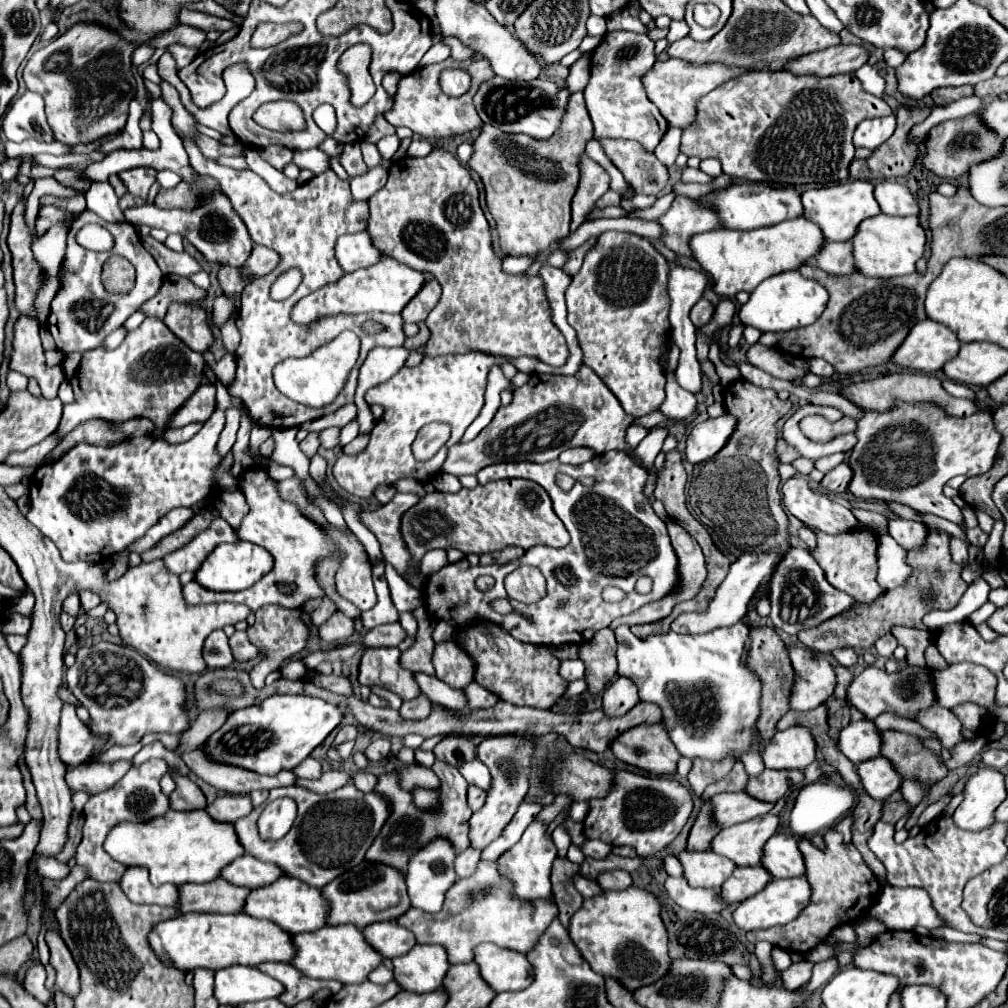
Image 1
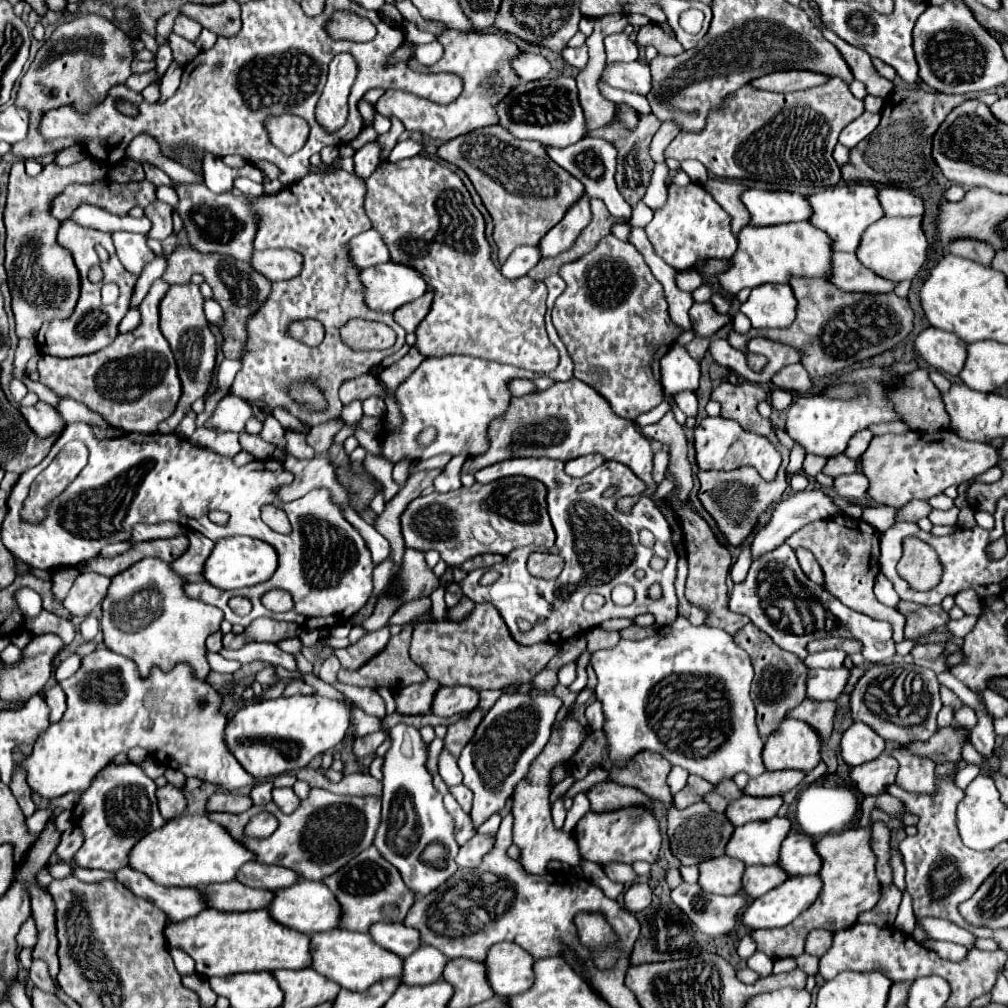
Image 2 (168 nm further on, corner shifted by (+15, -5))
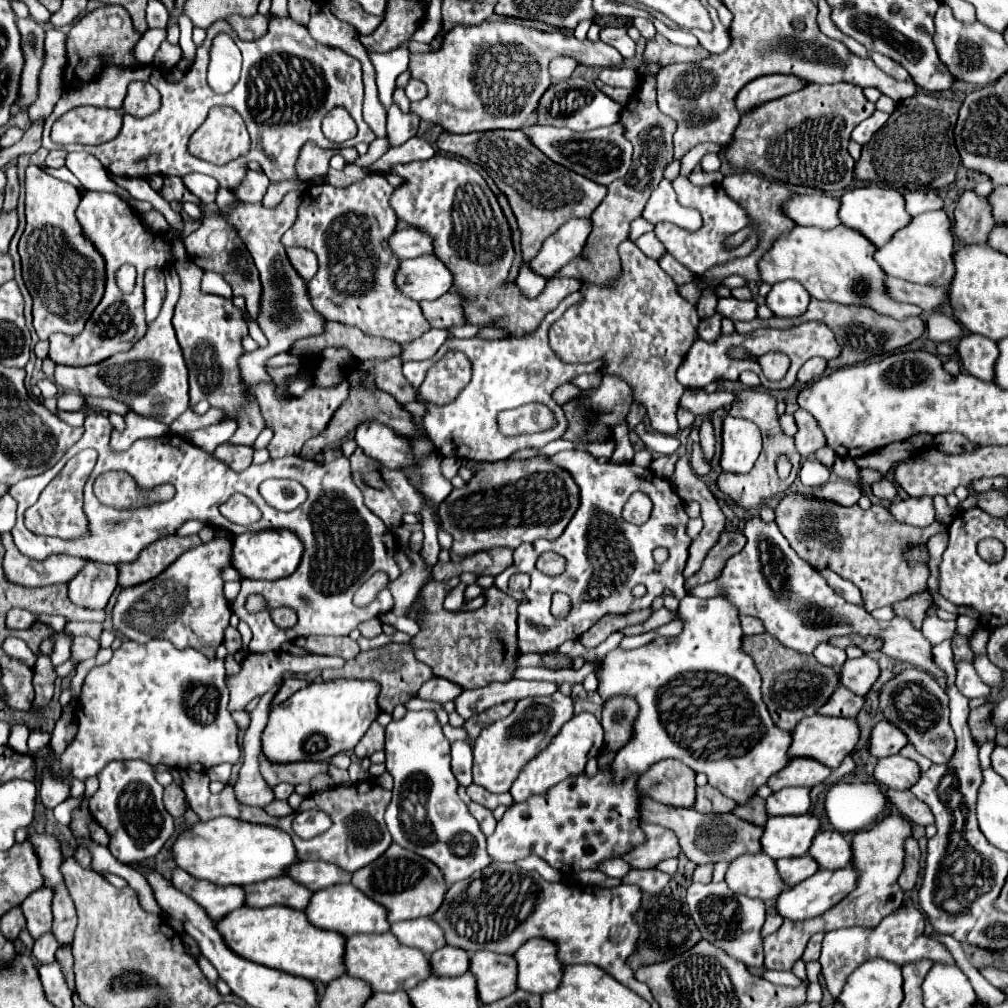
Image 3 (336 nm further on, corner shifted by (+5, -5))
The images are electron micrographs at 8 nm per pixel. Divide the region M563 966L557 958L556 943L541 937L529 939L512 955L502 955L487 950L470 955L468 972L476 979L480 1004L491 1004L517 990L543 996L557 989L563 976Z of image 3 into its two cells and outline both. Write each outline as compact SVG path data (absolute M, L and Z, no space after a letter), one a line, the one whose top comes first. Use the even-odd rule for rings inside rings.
M535 937L519 947L513 957L517 962L517 989L541 996L557 989L564 965L557 958L556 943Z
M487 950L470 955L468 972L476 979L480 1004L491 1004L517 990L517 962L512 955Z

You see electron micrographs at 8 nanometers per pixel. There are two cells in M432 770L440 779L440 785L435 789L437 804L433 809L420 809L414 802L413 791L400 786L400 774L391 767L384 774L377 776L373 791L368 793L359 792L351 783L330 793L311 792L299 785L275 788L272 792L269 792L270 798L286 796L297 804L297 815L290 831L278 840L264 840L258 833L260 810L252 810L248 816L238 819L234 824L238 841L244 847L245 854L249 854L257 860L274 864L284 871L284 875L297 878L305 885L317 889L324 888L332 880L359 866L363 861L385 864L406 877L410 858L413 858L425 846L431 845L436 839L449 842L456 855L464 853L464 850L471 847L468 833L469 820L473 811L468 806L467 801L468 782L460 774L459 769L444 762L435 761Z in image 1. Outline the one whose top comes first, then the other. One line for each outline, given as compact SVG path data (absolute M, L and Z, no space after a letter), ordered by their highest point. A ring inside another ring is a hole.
M435 761L432 770L440 779L440 785L435 789L437 804L433 809L420 809L415 804L413 791L400 786L400 774L397 770L390 767L384 774L377 776L373 793L379 794L386 801L389 807L389 816L383 822L374 843L368 848L365 861L385 864L406 877L410 858L413 858L425 846L431 845L436 839L449 842L456 855L464 853L464 850L471 847L468 833L469 820L473 811L467 801L468 782L460 774L459 769L444 762Z
M353 784L333 790L330 793L316 793L307 790L303 786L292 785L288 787L275 788L269 792L270 798L280 798L286 796L291 798L297 804L297 815L290 831L286 836L278 840L264 840L258 833L258 820L260 819L260 810L252 810L245 818L240 818L235 822L234 828L238 841L244 847L244 853L253 856L257 860L268 862L278 866L284 871L284 875L291 878L297 878L305 885L313 886L313 888L321 889L332 880L339 878L340 875L345 874L348 870L352 870L365 861L365 855L374 843L377 834L385 819L389 816L389 807L385 800L379 794L373 791L365 793L359 792Z

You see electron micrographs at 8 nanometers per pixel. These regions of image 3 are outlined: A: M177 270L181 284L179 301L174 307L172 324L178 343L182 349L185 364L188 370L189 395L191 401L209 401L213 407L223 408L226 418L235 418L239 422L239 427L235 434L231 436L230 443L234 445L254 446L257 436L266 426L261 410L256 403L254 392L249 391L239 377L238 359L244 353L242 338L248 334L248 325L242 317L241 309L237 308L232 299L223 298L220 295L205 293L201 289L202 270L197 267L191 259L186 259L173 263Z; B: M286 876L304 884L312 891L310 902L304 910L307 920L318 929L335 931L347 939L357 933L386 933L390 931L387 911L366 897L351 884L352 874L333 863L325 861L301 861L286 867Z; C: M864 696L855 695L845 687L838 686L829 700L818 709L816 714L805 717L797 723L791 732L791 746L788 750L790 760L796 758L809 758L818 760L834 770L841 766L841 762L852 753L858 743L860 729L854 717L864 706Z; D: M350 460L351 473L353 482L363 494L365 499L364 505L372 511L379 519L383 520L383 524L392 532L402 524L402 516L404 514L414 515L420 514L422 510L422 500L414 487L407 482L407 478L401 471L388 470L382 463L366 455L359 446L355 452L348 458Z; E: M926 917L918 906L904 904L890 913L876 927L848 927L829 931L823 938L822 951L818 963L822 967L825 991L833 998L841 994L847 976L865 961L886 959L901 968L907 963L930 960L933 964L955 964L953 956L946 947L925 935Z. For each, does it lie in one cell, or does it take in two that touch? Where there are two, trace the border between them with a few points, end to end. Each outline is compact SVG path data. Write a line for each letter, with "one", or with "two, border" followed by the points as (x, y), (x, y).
A: one
B: two, border (350, 882), (330, 884), (312, 892)
C: two, border (816, 714), (835, 716), (853, 718)
D: one
E: one

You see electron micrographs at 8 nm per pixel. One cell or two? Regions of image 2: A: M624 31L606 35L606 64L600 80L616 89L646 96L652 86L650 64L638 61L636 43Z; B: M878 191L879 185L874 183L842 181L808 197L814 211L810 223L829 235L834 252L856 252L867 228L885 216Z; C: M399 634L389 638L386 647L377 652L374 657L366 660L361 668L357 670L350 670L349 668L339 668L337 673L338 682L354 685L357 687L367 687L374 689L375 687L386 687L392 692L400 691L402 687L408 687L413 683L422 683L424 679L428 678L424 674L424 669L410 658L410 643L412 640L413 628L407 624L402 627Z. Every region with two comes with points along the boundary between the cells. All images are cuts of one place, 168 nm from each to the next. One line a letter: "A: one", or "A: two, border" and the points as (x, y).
A: two, border (636, 60), (621, 61), (606, 62)
B: one
C: one

